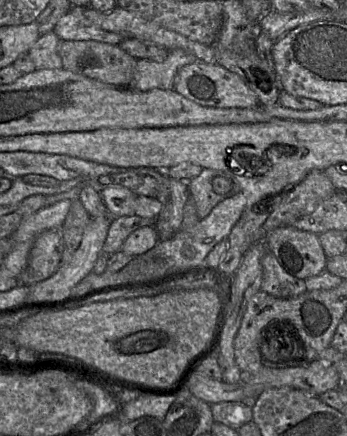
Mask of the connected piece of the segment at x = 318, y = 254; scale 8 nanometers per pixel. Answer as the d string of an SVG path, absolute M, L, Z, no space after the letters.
M281 226L267 234L265 245L294 277L306 280L326 270L327 257L315 233Z

